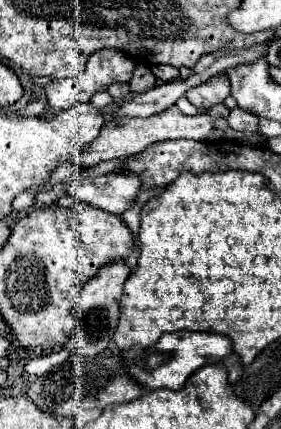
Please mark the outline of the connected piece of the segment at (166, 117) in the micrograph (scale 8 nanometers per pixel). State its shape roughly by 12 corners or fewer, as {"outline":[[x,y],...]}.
{"outline":[[225,104],[199,116],[177,106],[149,118],[107,122],[71,162],[95,166],[159,140],[205,140]]}

